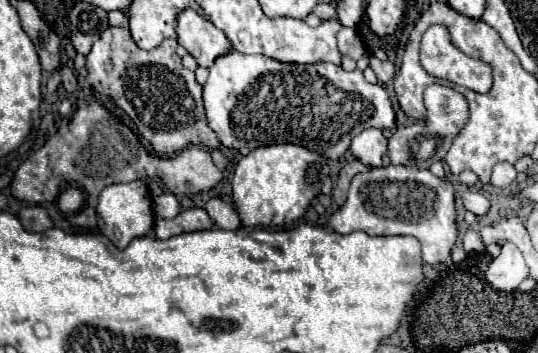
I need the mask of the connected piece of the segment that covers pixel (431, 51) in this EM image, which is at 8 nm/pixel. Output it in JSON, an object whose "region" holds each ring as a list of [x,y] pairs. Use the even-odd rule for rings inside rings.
{"region":[[[432,25],[424,33],[420,59],[430,75],[454,81],[476,93],[488,93],[492,89],[492,67],[474,61],[462,51],[450,51],[444,25]]]}

